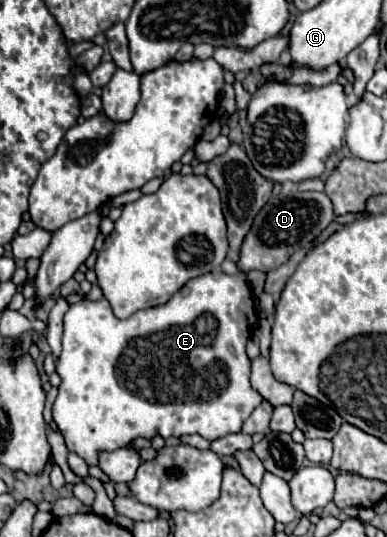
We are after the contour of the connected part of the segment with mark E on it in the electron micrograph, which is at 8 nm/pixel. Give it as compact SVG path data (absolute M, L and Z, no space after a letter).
M211 271L211 273L199 275L195 279L189 279L165 305L137 311L127 319L117 319L113 315L113 311L111 311L111 305L109 305L107 299L91 301L83 293L71 293L65 299L69 303L69 309L63 315L63 351L61 351L61 357L57 361L57 373L61 375L61 385L59 385L59 395L57 395L55 405L53 405L53 421L57 423L59 431L63 433L67 449L75 451L79 457L83 457L87 465L97 465L97 453L101 449L113 451L113 449L119 449L119 447L129 447L129 443L135 437L151 439L155 435L161 435L163 439L167 439L171 435L173 437L183 437L183 435L199 433L205 439L213 441L217 437L223 437L225 433L237 433L237 431L241 431L241 425L251 415L251 411L257 405L261 405L263 397L249 383L251 361L249 361L249 357L245 353L245 343L247 343L255 323L257 323L255 301L253 301L253 293L251 293L251 287L249 287L249 281L247 281L245 273L225 275L221 271Z

